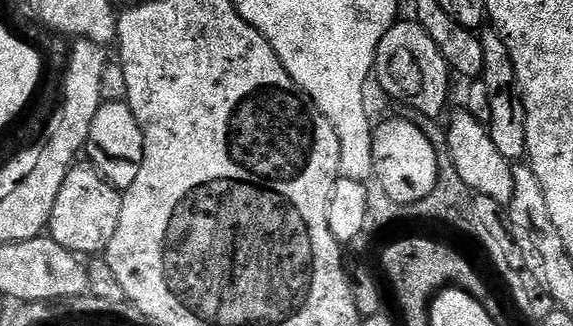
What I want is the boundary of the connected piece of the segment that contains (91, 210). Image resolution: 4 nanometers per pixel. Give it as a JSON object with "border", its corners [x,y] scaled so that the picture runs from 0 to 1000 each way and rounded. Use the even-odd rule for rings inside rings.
{"border":[[[127,512],[113,537],[113,561],[106,561],[106,586],[99,586],[99,623],[92,623],[86,724],[106,745],[106,758],[113,758],[122,776],[173,782],[197,733],[197,709],[204,709],[215,592],[190,564],[171,518],[150,515]]]}

